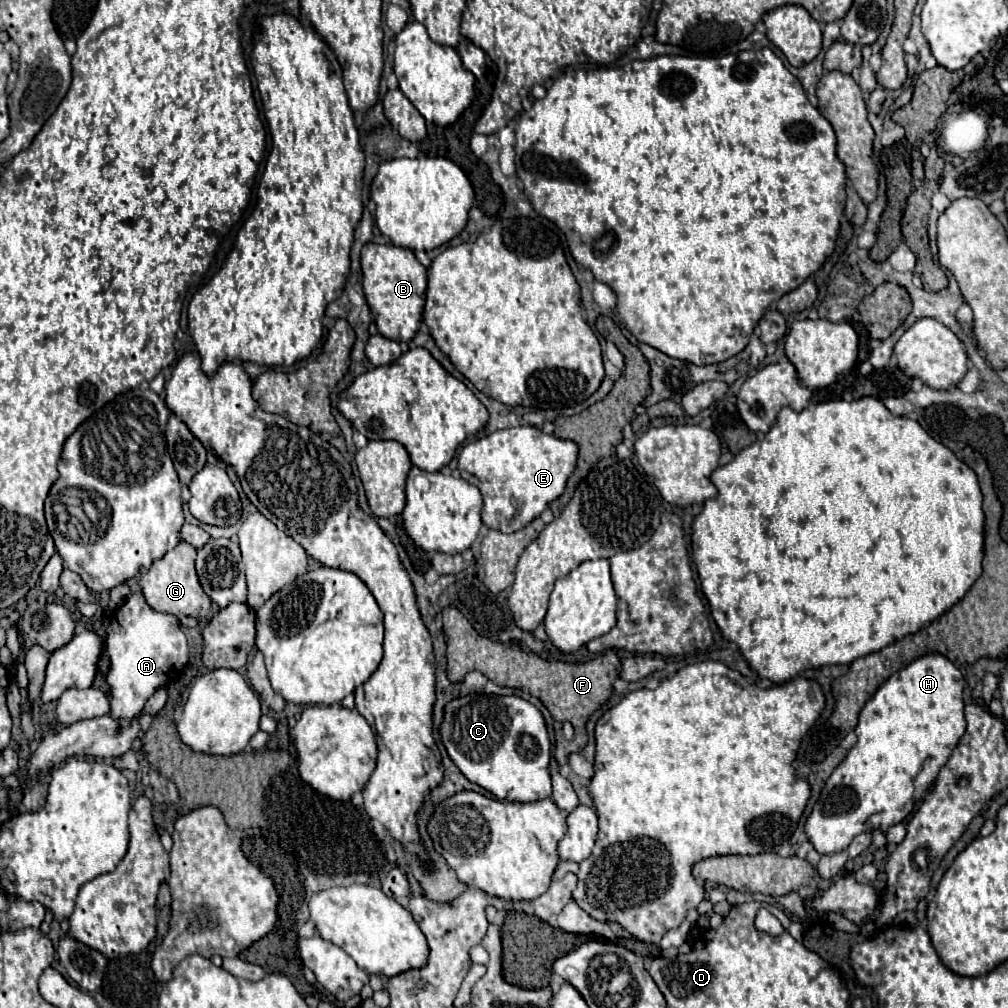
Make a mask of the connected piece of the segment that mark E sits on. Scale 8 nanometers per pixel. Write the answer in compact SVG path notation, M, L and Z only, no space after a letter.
M517 426L467 442L457 460L461 478L477 486L483 494L483 524L511 534L537 518L549 502L563 494L577 462L577 444L549 436L535 426Z

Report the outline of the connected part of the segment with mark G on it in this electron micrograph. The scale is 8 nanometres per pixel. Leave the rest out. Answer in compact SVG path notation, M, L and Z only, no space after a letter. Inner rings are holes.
M181 540L171 552L167 552L163 558L155 560L151 568L141 574L139 586L143 590L143 596L147 604L165 614L173 614L177 618L181 616L193 616L193 618L207 618L211 614L211 600L205 596L199 578L195 574L195 554L197 550L191 544L185 544Z

